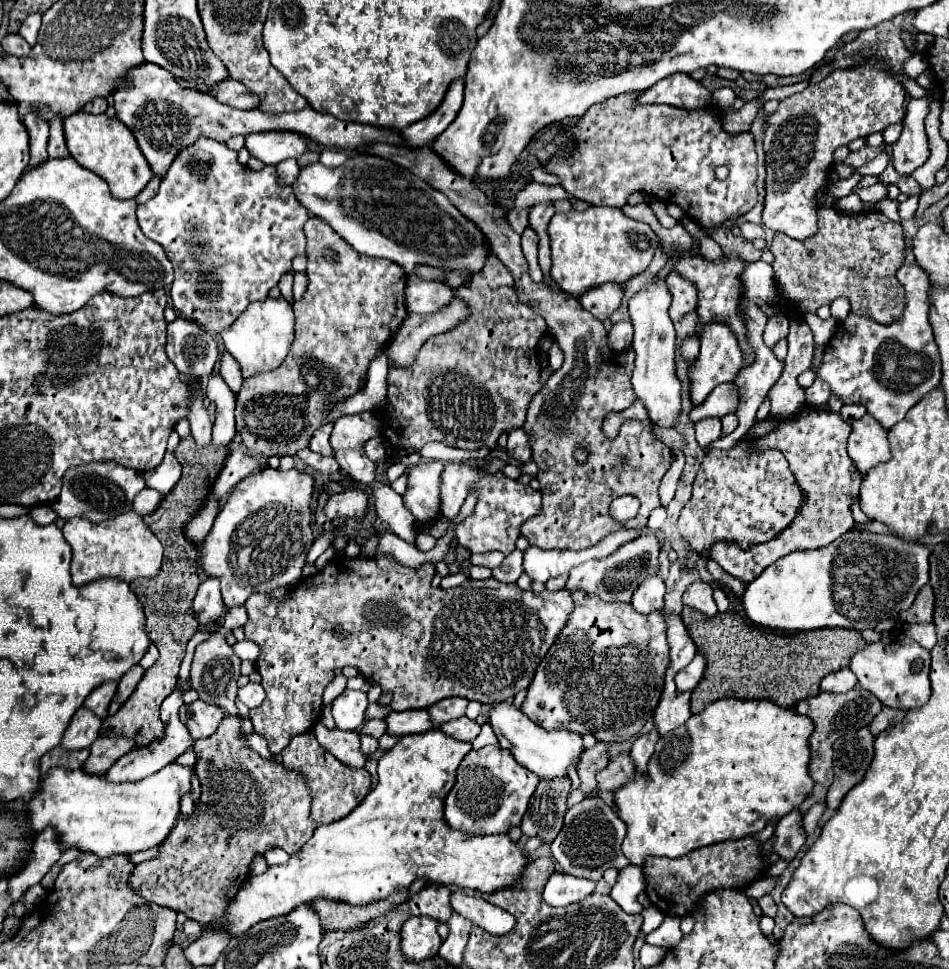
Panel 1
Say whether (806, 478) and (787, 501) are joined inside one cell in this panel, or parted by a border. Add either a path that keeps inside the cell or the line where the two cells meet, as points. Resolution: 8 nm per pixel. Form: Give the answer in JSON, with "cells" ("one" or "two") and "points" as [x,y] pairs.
{"cells":"two","points":[[794,520],[795,515],[798,513],[799,505],[804,501],[804,497],[795,481],[793,472],[789,469]]}

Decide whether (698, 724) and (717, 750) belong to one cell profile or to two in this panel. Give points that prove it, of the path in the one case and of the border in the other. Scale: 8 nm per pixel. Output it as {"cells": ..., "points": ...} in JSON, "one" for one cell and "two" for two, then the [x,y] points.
{"cells":"one","points":[[709,734]]}

